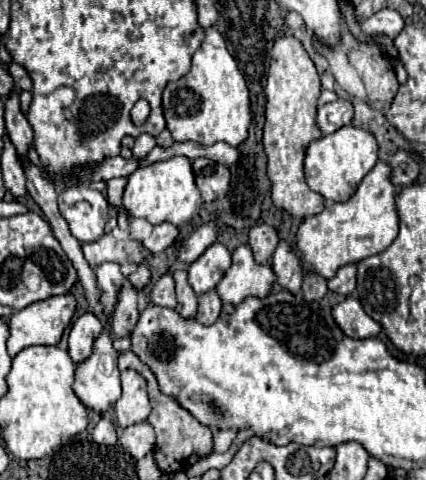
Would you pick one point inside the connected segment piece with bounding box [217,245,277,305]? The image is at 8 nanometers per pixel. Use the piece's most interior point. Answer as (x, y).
(246, 277)

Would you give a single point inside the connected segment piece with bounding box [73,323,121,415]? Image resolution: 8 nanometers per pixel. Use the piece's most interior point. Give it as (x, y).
(97, 385)

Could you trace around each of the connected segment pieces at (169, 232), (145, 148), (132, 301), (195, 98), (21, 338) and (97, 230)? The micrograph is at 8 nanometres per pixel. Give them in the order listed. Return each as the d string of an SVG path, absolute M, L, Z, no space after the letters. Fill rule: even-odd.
M161 223L161 225L155 225L153 233L143 241L143 245L151 253L161 253L177 239L177 235L179 235L179 229L173 223Z
M147 133L139 135L139 137L135 139L133 159L137 159L137 161L145 159L145 157L151 153L151 149L153 149L153 147L155 147L155 137L153 137L153 135L147 135Z
M125 283L119 291L115 309L113 309L113 333L117 337L125 337L131 333L139 319L139 309L137 309L137 289L131 283Z
M215 27L205 31L205 41L193 55L191 71L179 81L167 83L163 91L163 111L167 129L179 143L195 141L201 145L213 145L217 141L225 141L231 147L239 147L249 137L253 121L251 93L237 61L227 51L225 39Z
M65 293L61 297L49 297L45 301L37 301L21 311L15 311L9 321L9 339L7 339L7 351L11 357L15 357L21 349L29 345L57 345L63 337L63 331L69 327L73 315L77 309L77 299L73 293Z
M77 183L59 195L59 211L69 223L71 233L81 243L89 243L103 235L109 203L101 191Z

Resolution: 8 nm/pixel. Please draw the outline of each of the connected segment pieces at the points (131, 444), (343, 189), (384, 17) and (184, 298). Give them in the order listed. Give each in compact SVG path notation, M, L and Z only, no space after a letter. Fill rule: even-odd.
M143 421L143 423L137 423L137 425L131 425L131 427L123 429L119 443L135 459L141 459L149 451L153 451L153 447L155 447L155 431L147 421Z
M353 125L341 127L339 131L325 135L313 141L307 147L305 155L305 179L307 185L319 193L323 199L329 201L349 201L353 189L363 181L363 177L375 167L377 163L377 141L369 131L357 129Z
M381 9L373 17L365 19L361 23L361 29L365 35L387 35L387 37L397 37L401 29L405 27L405 19L395 11L395 9Z
M177 269L171 273L175 283L177 283L177 311L183 317L195 317L197 311L197 295L191 289L189 281L187 281L187 271L185 269Z

